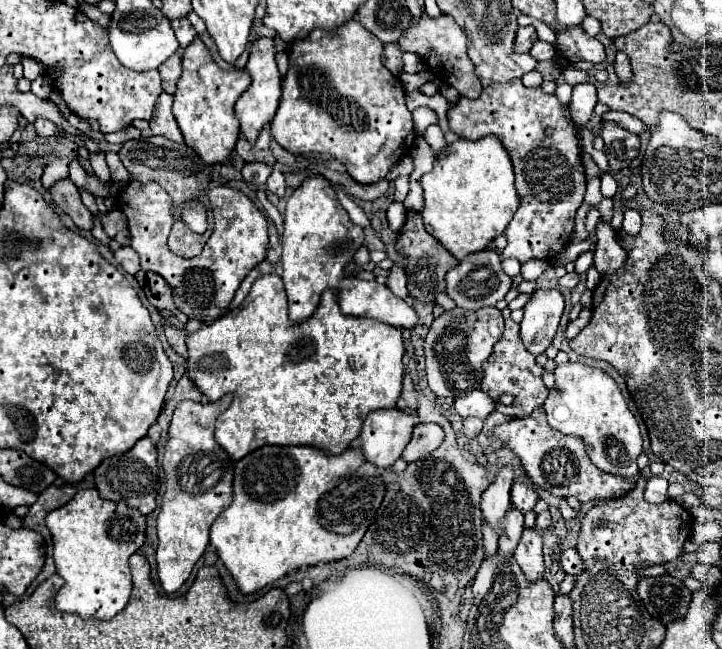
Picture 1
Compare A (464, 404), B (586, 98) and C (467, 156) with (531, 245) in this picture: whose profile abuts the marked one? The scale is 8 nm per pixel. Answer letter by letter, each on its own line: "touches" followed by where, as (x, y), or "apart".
A: apart
B: touches (571, 116)
C: touches (512, 168)

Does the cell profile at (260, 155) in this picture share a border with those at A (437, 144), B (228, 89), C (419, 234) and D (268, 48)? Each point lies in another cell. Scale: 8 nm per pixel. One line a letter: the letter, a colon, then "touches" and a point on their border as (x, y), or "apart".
A: apart
B: touches (235, 143)
C: apart
D: touches (255, 140)

